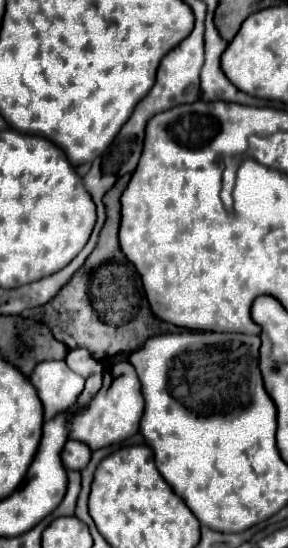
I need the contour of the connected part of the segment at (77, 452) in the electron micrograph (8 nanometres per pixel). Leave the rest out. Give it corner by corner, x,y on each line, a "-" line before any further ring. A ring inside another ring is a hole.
68,440
62,450
62,464
66,470
84,470
90,460
90,448
86,444
78,444
76,440

